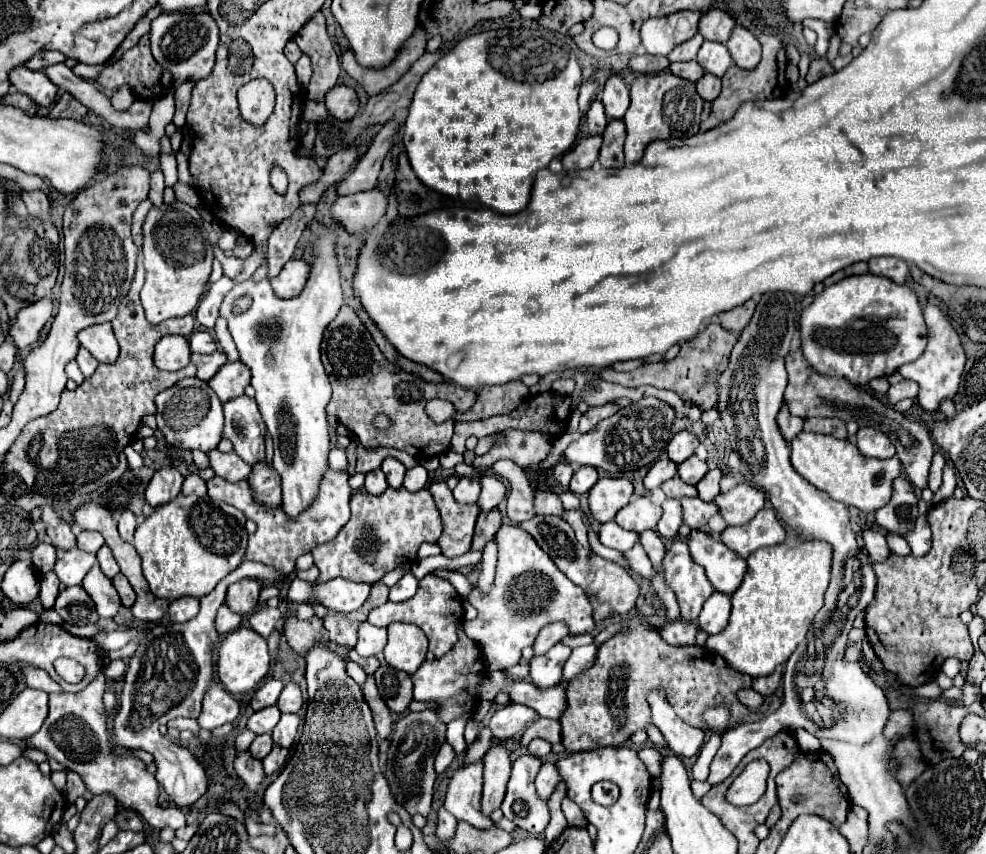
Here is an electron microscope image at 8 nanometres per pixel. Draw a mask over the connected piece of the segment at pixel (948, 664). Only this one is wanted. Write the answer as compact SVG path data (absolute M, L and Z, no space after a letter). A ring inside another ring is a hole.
M950 657L946 659L944 663L942 663L940 670L944 671L944 673L946 673L946 676L953 679L956 675L959 674L960 667L961 667L961 661L954 657Z

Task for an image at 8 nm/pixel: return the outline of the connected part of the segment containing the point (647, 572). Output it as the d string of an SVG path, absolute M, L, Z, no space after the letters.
M638 543L638 547L632 547L630 551L626 551L624 555L628 557L628 561L630 561L632 569L634 569L636 573L640 573L642 577L648 577L648 579L652 579L652 577L656 575L656 571L654 571L654 565L650 563L650 557L646 555L646 551L642 549L642 545L640 545L640 543Z

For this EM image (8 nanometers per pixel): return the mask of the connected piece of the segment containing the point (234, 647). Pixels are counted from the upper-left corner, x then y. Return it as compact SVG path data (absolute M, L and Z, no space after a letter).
M238 627L230 635L226 635L218 647L218 661L216 661L216 673L224 689L232 695L248 693L252 691L262 677L268 675L270 669L270 655L266 639L260 637L256 631L248 627Z

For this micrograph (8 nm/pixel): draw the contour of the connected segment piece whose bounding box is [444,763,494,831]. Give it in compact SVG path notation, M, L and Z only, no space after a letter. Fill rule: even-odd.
M482 763L458 767L450 779L444 807L456 817L472 827L486 831L494 827L492 819L482 813Z

